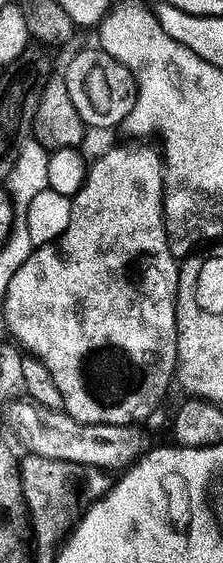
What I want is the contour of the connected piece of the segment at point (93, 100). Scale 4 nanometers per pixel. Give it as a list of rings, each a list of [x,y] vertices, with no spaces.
[[[81,51],[69,63],[69,68],[63,72],[67,85],[67,93],[71,97],[71,105],[79,113],[86,128],[98,127],[101,131],[109,131],[112,127],[120,128],[137,104],[137,78],[115,57],[106,51]]]

